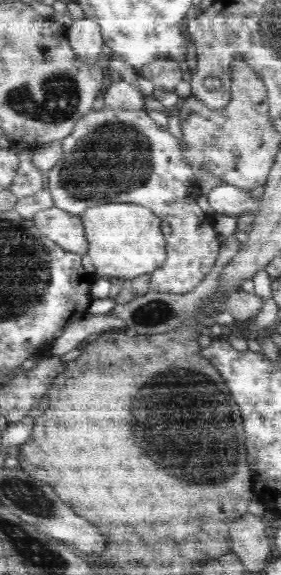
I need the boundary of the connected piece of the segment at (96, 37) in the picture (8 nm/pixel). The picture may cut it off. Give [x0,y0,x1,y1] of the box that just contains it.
[67,16,104,63]

